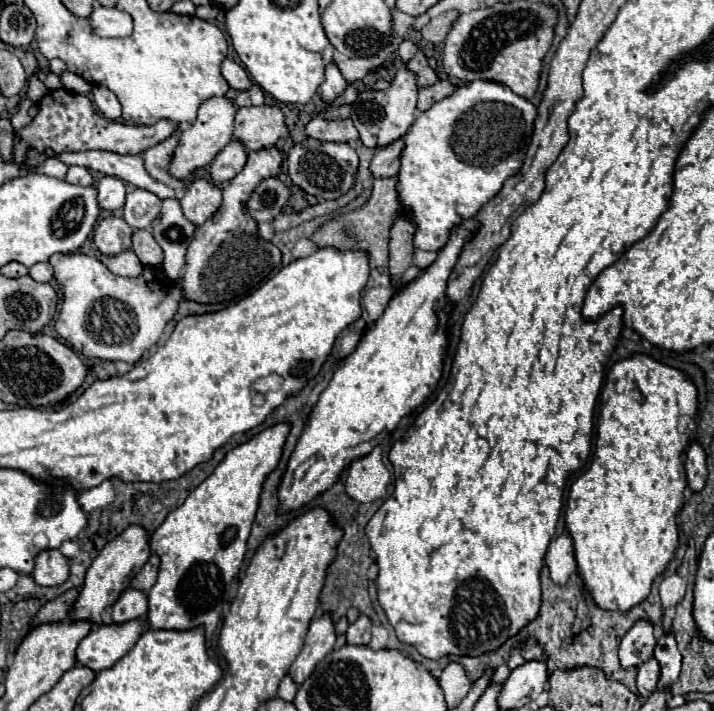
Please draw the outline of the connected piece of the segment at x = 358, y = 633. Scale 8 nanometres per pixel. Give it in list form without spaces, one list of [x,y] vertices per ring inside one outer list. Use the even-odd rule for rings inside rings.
[[[359,615],[355,623],[347,629],[347,643],[353,645],[367,645],[371,641],[371,619],[367,615]]]

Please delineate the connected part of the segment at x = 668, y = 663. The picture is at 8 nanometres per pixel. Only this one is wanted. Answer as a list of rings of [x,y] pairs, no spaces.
[[[671,631],[659,637],[655,645],[655,659],[661,665],[659,687],[671,687],[671,683],[679,677],[679,671],[681,671],[681,653],[677,649],[677,641]]]

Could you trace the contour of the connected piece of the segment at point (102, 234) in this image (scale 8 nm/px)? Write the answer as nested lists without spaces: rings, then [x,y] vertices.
[[[109,215],[97,223],[93,241],[101,253],[117,255],[129,247],[131,235],[133,235],[133,229],[121,217]]]

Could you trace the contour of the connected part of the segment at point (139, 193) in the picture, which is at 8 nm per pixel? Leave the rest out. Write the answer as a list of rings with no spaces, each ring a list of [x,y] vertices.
[[[135,187],[127,193],[123,217],[133,229],[147,229],[161,211],[161,199],[145,189]]]

